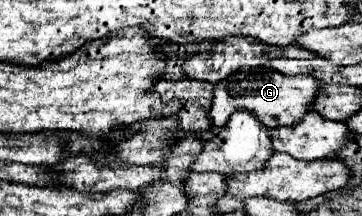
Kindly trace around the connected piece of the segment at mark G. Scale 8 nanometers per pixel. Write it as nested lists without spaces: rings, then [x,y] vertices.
[[[266,66],[238,70],[214,86],[214,102],[210,108],[210,122],[214,126],[222,126],[234,114],[234,110],[246,108],[248,112],[254,112],[254,116],[258,116],[258,120],[266,128],[294,126],[302,120],[302,116],[308,110],[312,110],[316,96],[320,92],[320,86],[322,86],[322,82],[316,80],[314,76],[306,76],[306,74],[288,76],[288,74],[270,70]]]

